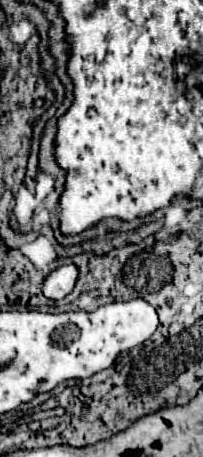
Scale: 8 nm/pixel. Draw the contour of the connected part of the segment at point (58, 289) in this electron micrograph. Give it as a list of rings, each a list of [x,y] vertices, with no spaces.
[[[64,265],[64,267],[56,269],[56,271],[52,271],[46,277],[46,281],[44,281],[44,295],[48,299],[62,299],[62,297],[66,297],[74,289],[76,275],[78,275],[76,265]]]

